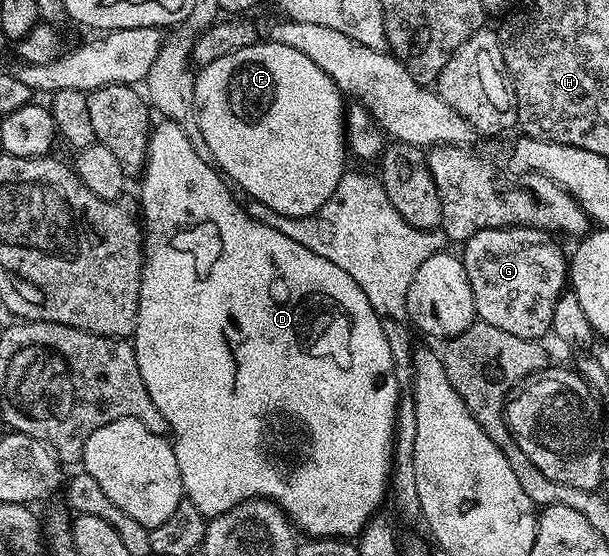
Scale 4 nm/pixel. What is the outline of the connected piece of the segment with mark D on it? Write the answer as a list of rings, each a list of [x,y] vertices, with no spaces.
[[[172,121],[161,122],[165,123],[159,124],[158,127],[156,124],[152,128],[149,137],[149,156],[145,162],[144,172],[139,179],[141,182],[141,211],[139,207],[139,215],[143,220],[143,266],[141,269],[141,288],[139,289],[137,327],[133,330],[131,342],[135,349],[135,357],[139,361],[139,373],[143,373],[143,385],[147,385],[147,393],[151,393],[151,401],[155,401],[155,409],[159,409],[159,413],[163,413],[163,417],[169,426],[168,434],[171,436],[175,461],[179,461],[179,473],[185,490],[184,498],[191,500],[195,509],[199,509],[199,513],[206,517],[227,513],[235,505],[245,503],[248,499],[268,499],[269,502],[276,503],[289,516],[289,522],[298,532],[304,533],[306,531],[306,536],[314,539],[352,540],[354,537],[360,536],[361,530],[369,524],[370,519],[378,514],[377,506],[384,499],[386,502],[387,488],[390,486],[394,432],[399,416],[397,402],[401,399],[401,387],[397,384],[396,373],[393,372],[393,347],[389,344],[388,337],[385,336],[384,325],[386,326],[386,324],[383,322],[382,316],[377,315],[375,309],[371,309],[371,301],[367,301],[367,293],[363,293],[363,289],[359,289],[359,285],[355,285],[355,281],[351,281],[351,276],[348,273],[343,273],[343,269],[339,269],[339,265],[327,261],[327,257],[319,257],[319,253],[311,253],[311,249],[307,249],[307,245],[299,245],[299,241],[291,241],[291,237],[287,237],[287,233],[279,233],[275,229],[271,229],[271,225],[261,223],[248,214],[246,208],[242,204],[240,207],[237,204],[236,197],[229,192],[230,184],[223,178],[222,172],[213,163],[203,161],[203,157],[199,157],[195,153],[195,149],[191,149],[191,141],[187,137],[187,133],[183,133],[183,129]]]

